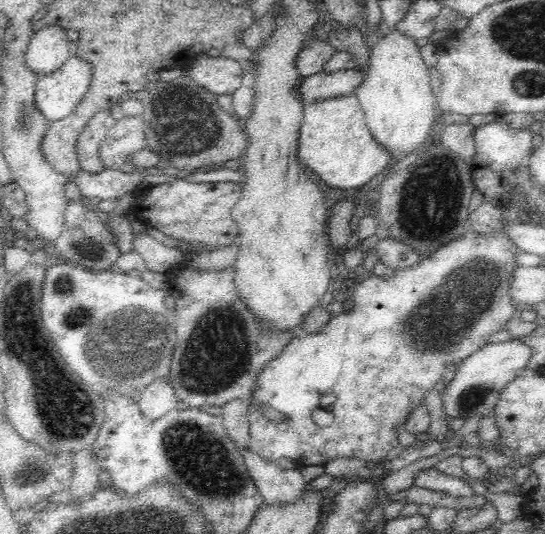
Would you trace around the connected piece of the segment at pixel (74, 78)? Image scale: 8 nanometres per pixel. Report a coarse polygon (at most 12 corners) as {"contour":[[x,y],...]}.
{"contour":[[71,55],[36,83],[33,106],[50,123],[89,90],[90,64]]}

